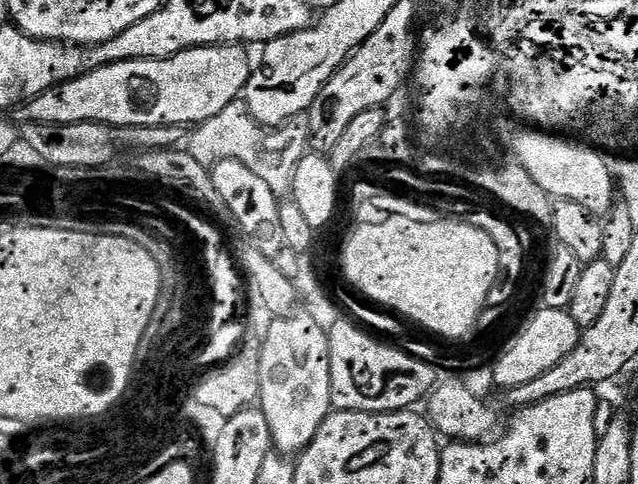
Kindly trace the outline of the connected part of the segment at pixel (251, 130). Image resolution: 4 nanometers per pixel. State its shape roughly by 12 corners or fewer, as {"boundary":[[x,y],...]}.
{"boundary":[[246,103],[199,124],[185,141],[197,162],[241,162],[291,196],[311,125],[266,129]]}

